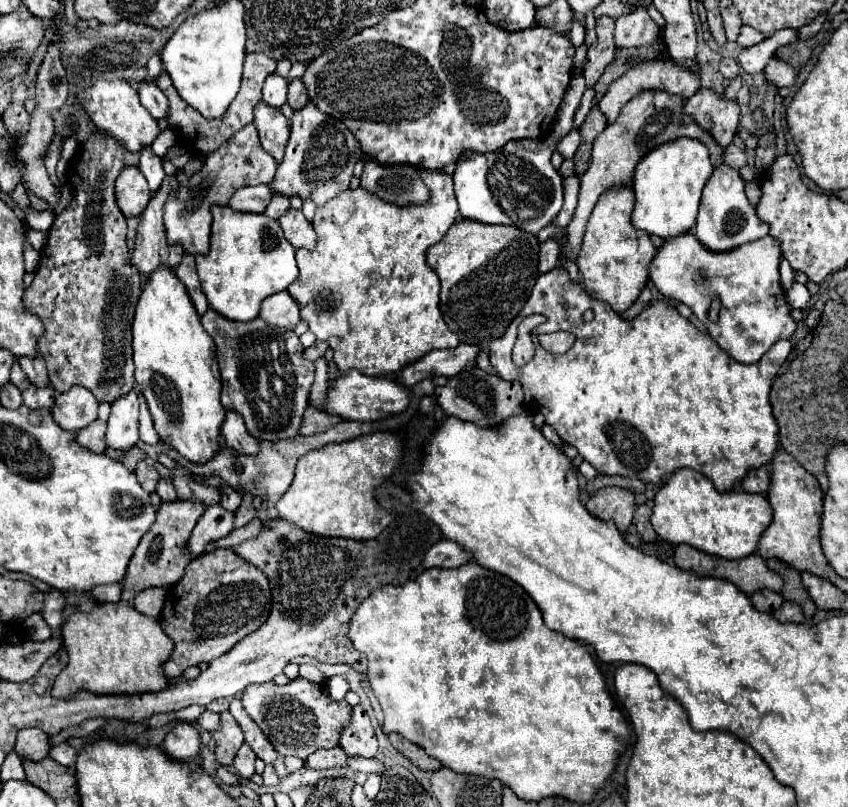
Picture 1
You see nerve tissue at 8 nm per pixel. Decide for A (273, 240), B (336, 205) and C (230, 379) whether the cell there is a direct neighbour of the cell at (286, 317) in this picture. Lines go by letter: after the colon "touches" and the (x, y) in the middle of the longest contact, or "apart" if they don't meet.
A: touches (268, 297)
B: touches (297, 301)
C: touches (281, 329)

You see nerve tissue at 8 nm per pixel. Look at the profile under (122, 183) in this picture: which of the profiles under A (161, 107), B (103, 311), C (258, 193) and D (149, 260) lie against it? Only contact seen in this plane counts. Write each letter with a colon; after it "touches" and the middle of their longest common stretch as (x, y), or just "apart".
A: apart
B: touches (115, 196)
C: apart
D: touches (147, 204)

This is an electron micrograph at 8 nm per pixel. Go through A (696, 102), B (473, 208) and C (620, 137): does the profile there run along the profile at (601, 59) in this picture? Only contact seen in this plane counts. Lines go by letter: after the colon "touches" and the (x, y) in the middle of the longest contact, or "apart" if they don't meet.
A: apart
B: touches (584, 79)
C: apart

